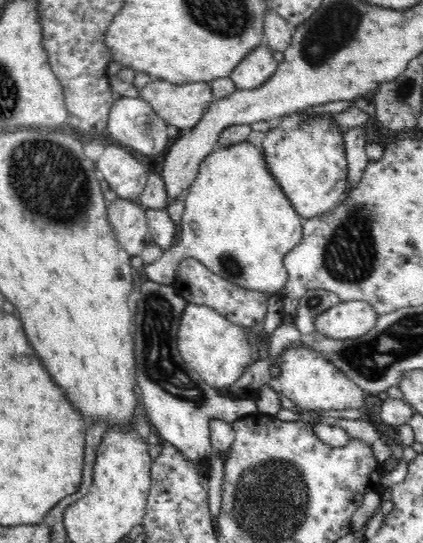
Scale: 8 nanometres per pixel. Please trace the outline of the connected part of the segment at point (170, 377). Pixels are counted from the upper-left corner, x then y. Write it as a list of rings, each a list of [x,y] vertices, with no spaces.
[[[147,279],[141,284],[140,299],[136,305],[136,311],[133,315],[134,323],[134,359],[136,360],[136,389],[140,403],[144,403],[147,416],[150,418],[151,425],[156,427],[158,435],[162,441],[166,441],[178,448],[190,462],[202,466],[202,463],[209,459],[216,451],[212,449],[212,440],[210,440],[209,424],[212,418],[222,418],[226,421],[238,419],[240,416],[256,414],[256,398],[235,400],[223,390],[210,387],[194,368],[188,366],[188,362],[180,356],[178,350],[178,325],[180,317],[186,307],[186,299],[178,295],[176,288],[164,284],[158,284]]]

